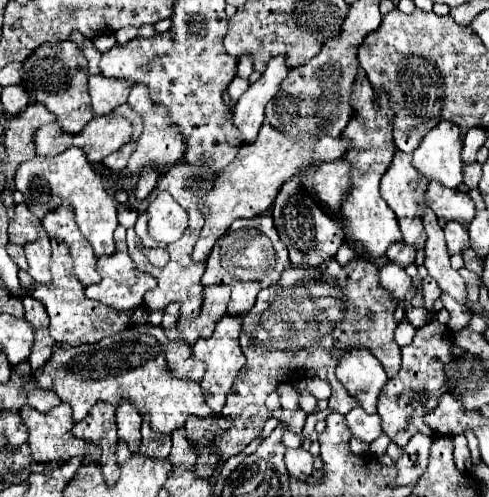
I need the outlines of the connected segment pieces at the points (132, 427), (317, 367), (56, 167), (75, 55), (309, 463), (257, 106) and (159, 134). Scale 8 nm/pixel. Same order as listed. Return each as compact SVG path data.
M123 397L123 401L119 401L117 407L117 429L119 439L123 439L133 453L137 453L141 445L141 413L135 409L133 401L127 401L127 397Z
M357 257L347 265L339 265L331 259L323 261L319 269L287 265L277 285L263 289L257 295L253 309L243 317L241 349L247 363L235 379L221 411L225 419L233 421L233 427L215 441L221 459L225 461L241 453L261 433L267 417L273 415L265 409L265 399L281 383L321 377L333 389L331 411L347 415L357 407L357 401L335 379L335 365L341 351L347 347L363 345L371 349L371 353L381 361L385 373L395 377L401 367L401 351L393 339L397 327L393 319L395 307L395 299L381 287L379 269L371 261Z
M67 149L59 157L33 157L19 165L15 175L15 189L23 193L25 203L29 205L31 213L37 217L45 217L49 211L57 209L59 203L67 201L75 209L75 219L79 225L79 231L85 235L85 239L93 245L95 255L113 255L115 243L113 243L113 231L117 229L117 203L115 199L103 189L101 177L93 171L89 165L85 153L81 149Z
M73 41L59 45L41 45L23 63L23 87L29 91L31 101L43 103L51 113L57 115L57 123L67 133L79 133L95 115L91 113L91 97L87 93L87 59Z
M289 449L285 453L285 465L291 477L299 481L307 481L313 473L313 455L305 449Z
M285 57L271 59L263 75L255 83L251 83L249 89L237 101L233 123L245 137L245 143L255 141L259 127L265 121L265 115L263 115L265 105L279 91L279 85L287 77L287 73L289 73L289 65Z
M135 85L127 103L143 117L145 131L137 141L137 149L131 155L131 159L125 167L125 173L129 177L137 177L141 173L141 169L145 167L145 163L153 163L157 167L175 165L183 157L183 137L179 137L179 131L171 125L171 121L167 121L167 109L163 109L163 105L155 105L155 101L151 101L151 93L147 93L147 85Z

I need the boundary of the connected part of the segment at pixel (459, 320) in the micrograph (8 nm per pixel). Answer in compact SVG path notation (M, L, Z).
M441 295L441 301L445 303L445 309L449 311L449 315L451 315L451 321L447 323L447 327L451 329L451 331L459 331L459 329L465 329L467 325L469 325L469 321L471 321L471 313L465 309L465 307L461 307L453 297L449 297L449 295Z

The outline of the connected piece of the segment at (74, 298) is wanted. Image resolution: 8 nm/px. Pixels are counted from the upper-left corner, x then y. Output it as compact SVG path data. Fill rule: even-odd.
M51 237L51 247L53 247L53 257L51 257L51 275L53 275L53 283L51 285L37 285L31 293L31 297L39 299L49 317L51 317L51 337L57 343L67 343L67 345L83 345L83 343L95 343L101 341L103 337L109 337L111 333L117 333L121 329L129 329L131 325L131 313L119 313L117 309L111 309L99 301L87 299L83 285L77 277L73 277L71 273L71 253L67 249L67 245L63 245L63 241L59 241L59 237Z

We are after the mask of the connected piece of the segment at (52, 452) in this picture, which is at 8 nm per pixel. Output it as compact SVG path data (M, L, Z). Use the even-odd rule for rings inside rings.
M61 403L59 407L47 411L47 413L39 413L37 409L31 409L31 405L27 405L27 409L21 409L21 419L25 421L25 425L29 429L27 443L31 447L31 455L37 463L47 463L53 459L71 459L75 455L93 457L95 461L99 459L99 449L95 449L95 445L91 445L89 441L85 443L71 433L75 421L71 421L71 407L67 403Z

